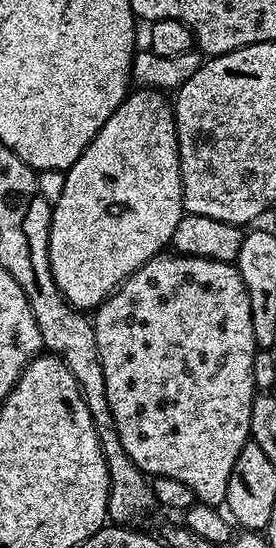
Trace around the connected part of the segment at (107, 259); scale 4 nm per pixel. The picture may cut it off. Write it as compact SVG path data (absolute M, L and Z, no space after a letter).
M146 87L128 92L117 111L105 119L105 127L85 147L81 159L62 177L63 186L51 211L49 263L63 298L74 309L94 311L133 271L170 246L173 231L177 231L177 223L185 215L175 111L168 94Z

